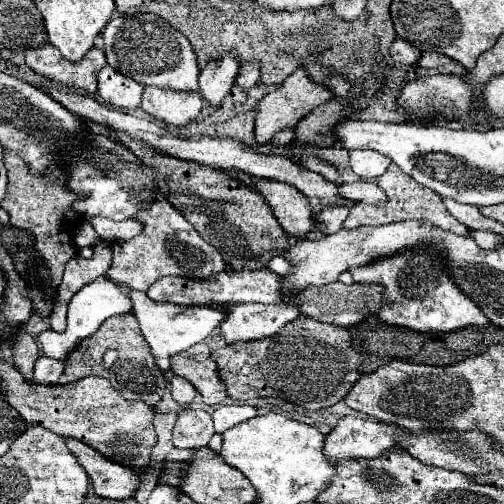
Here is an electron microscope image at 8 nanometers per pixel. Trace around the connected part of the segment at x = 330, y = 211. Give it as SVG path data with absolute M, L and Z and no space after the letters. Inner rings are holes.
M343 205L343 207L325 207L323 211L319 211L315 215L315 221L317 221L317 229L323 229L325 233L335 233L343 227L343 221L347 217L349 209Z

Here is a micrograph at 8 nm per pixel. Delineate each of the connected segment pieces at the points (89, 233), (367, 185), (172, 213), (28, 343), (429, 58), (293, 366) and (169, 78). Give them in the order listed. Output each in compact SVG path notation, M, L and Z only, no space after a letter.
M83 221L79 227L77 227L77 233L75 233L75 245L77 247L87 247L87 245L95 245L101 237L95 233L93 225L89 221Z
M355 181L355 183L343 183L339 185L339 191L343 197L349 197L353 201L369 203L369 205L381 205L387 203L385 191L371 181Z
M167 199L155 201L153 207L149 211L141 211L137 219L145 223L145 229L129 241L113 243L113 265L105 273L107 279L125 283L139 291L147 291L165 275L201 281L225 271L221 253L215 251L215 247L211 247Z
M21 333L19 341L15 343L15 349L13 349L15 365L27 381L33 381L33 365L35 365L35 359L37 359L37 349L39 347L29 333Z
M423 53L419 59L419 65L425 69L437 69L437 67L447 67L451 59L443 53Z
M305 315L287 323L287 327L271 339L261 339L259 343L235 343L235 347L225 345L213 349L211 357L217 363L217 375L231 399L279 397L311 411L341 401L361 377L361 355L351 347L349 331Z
M115 15L103 31L103 45L107 63L115 71L135 79L145 87L161 87L167 91L197 91L199 87L199 67L187 37L183 37L183 33L173 29L157 15Z

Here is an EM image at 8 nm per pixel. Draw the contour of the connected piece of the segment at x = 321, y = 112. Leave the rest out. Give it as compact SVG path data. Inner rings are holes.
M331 99L313 109L295 125L293 143L331 147L335 145L333 125L339 123L341 119L343 119L343 105L339 103L339 99Z

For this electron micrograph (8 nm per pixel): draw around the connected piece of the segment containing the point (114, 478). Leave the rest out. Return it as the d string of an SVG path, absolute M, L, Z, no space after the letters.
M67 439L67 447L71 447L71 453L77 455L81 467L91 477L95 493L107 499L135 497L135 493L145 485L149 473L153 471L151 467L135 469L115 463L105 455L101 455L99 451L95 451L93 447L75 439Z

